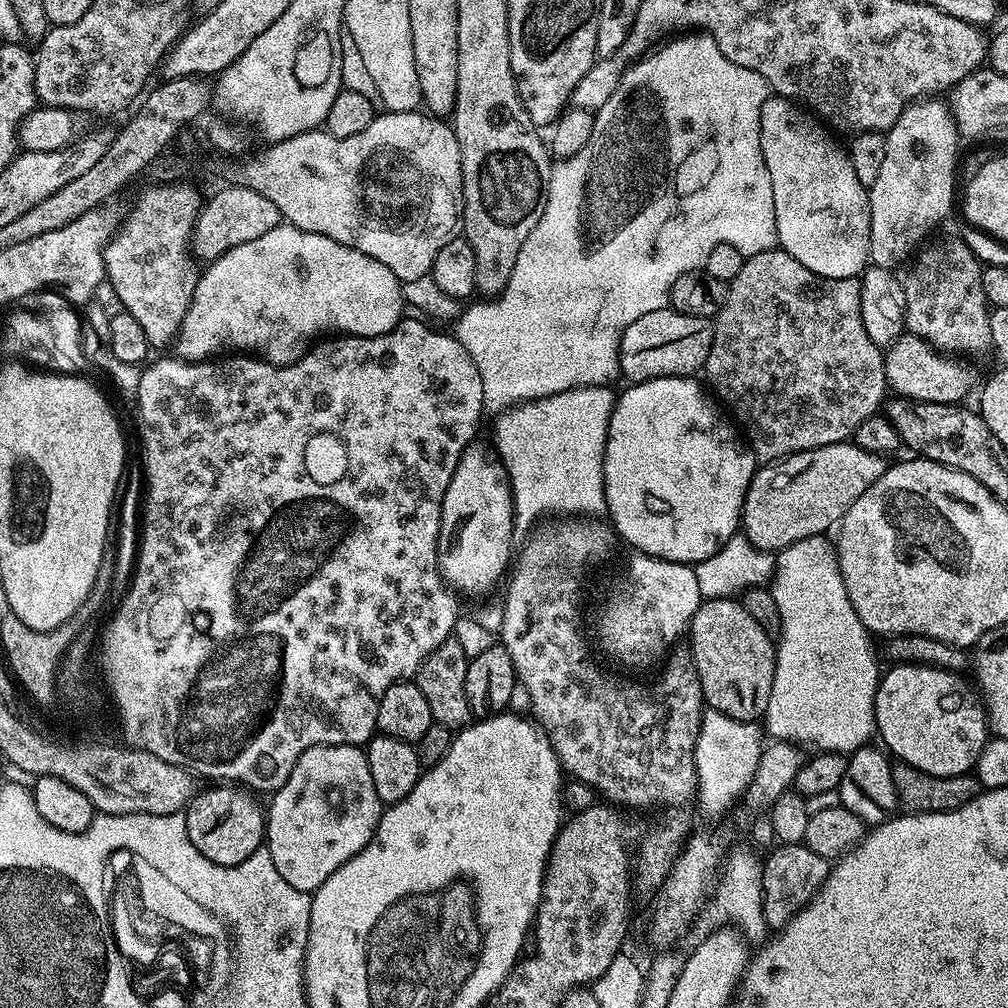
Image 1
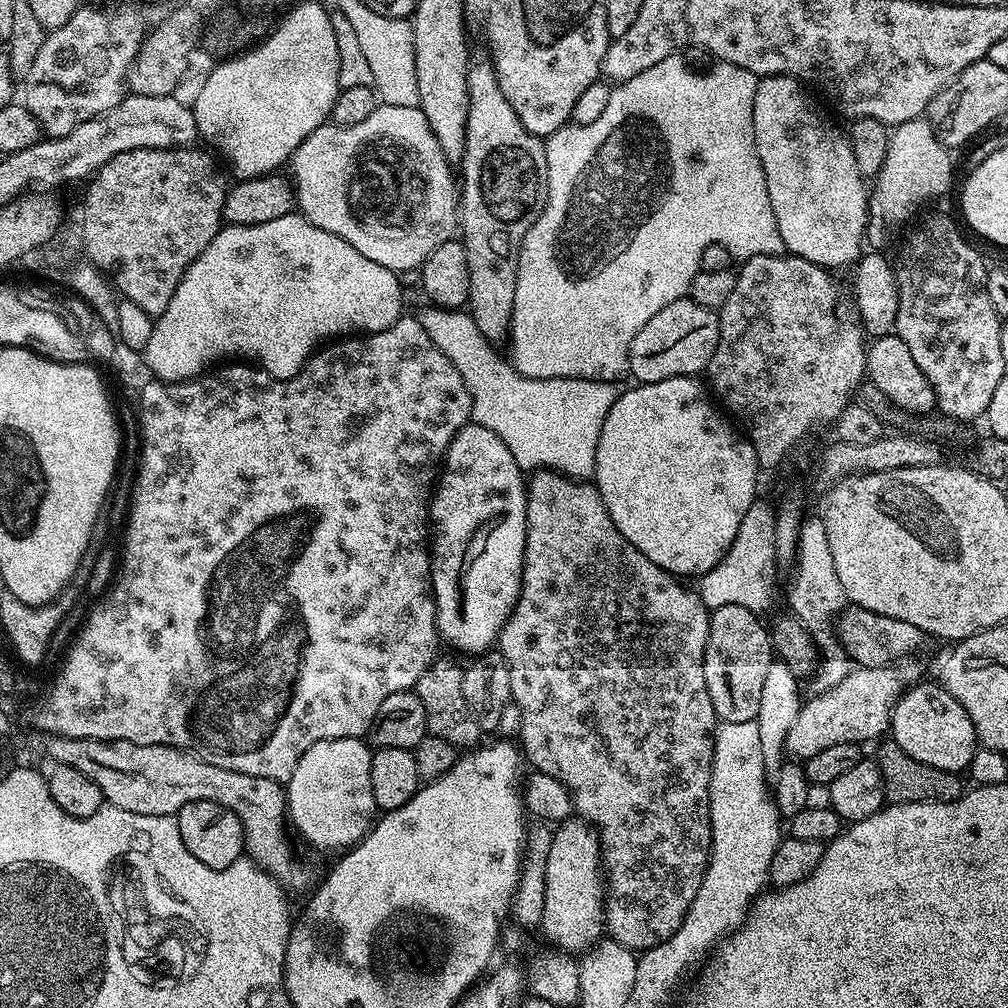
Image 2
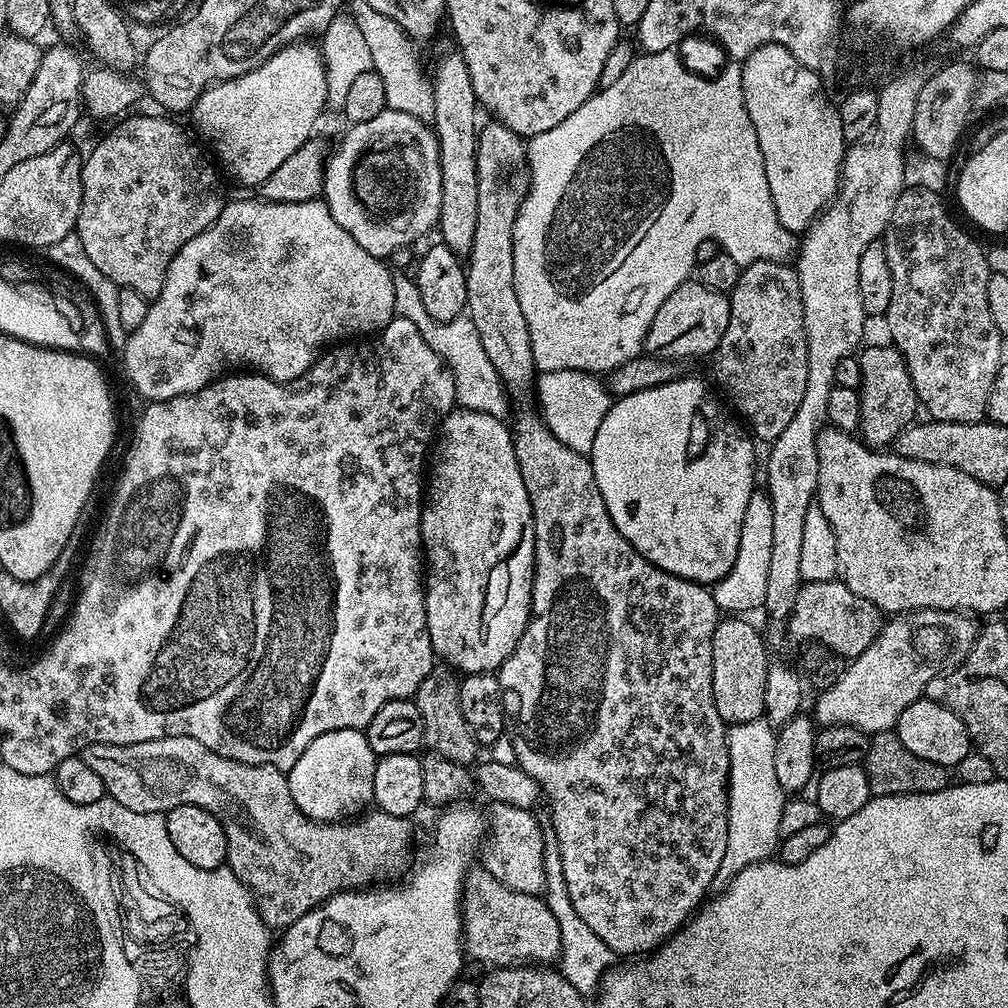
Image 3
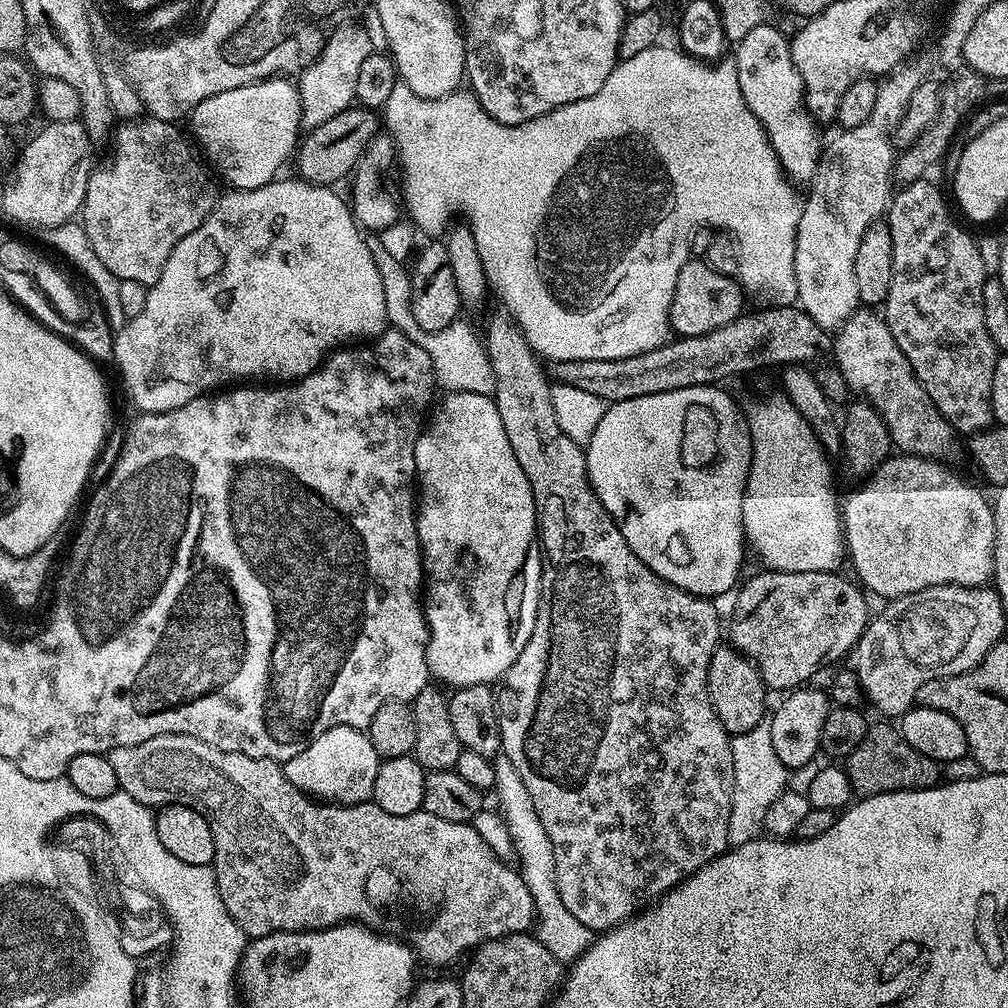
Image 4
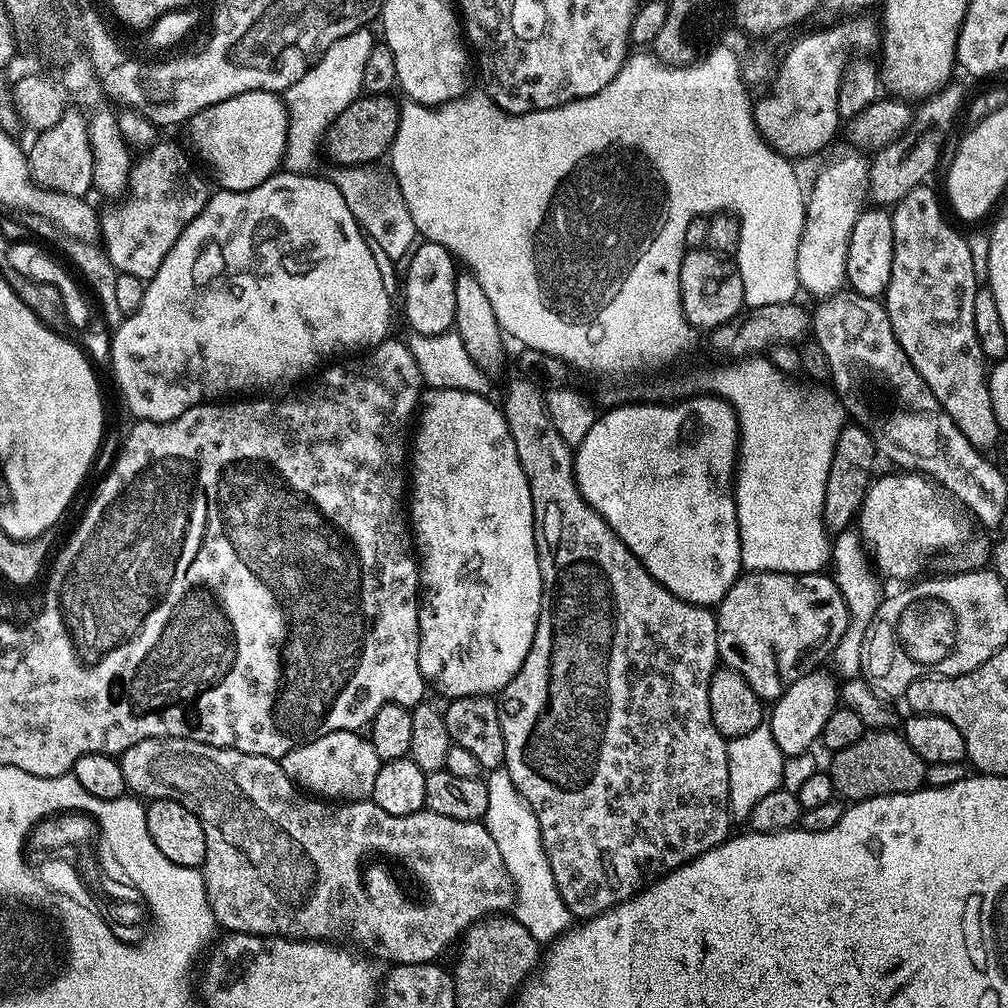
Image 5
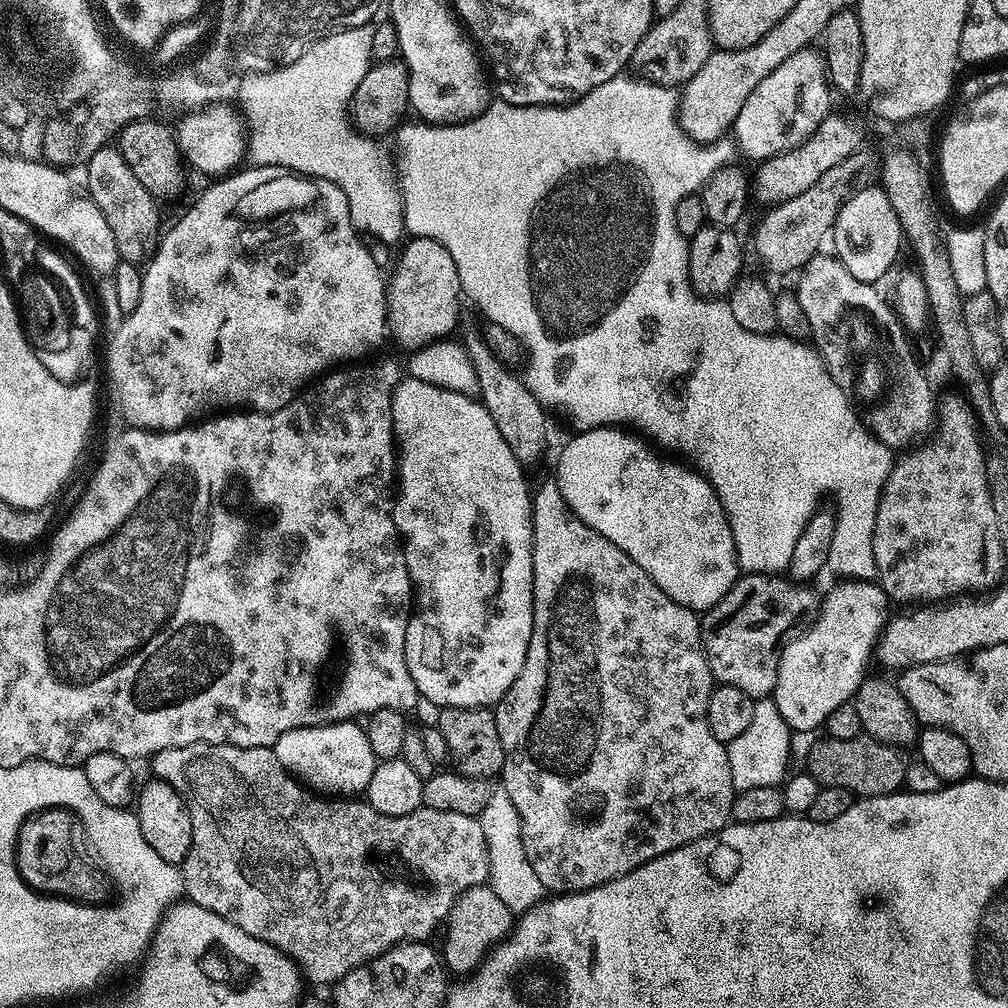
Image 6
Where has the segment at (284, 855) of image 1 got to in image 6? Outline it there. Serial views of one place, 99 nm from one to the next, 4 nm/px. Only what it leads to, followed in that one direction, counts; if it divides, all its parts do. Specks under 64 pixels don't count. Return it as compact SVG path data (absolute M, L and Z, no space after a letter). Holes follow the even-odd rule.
M345 722L343 724L319 724L313 728L299 728L298 730L288 730L286 734L282 734L278 738L278 742L271 747L272 753L278 758L278 762L282 762L282 766L288 771L289 776L295 776L305 788L316 794L323 794L328 798L356 798L367 789L370 778L374 774L378 763L374 750L370 750L370 742L366 738L363 727L356 722Z

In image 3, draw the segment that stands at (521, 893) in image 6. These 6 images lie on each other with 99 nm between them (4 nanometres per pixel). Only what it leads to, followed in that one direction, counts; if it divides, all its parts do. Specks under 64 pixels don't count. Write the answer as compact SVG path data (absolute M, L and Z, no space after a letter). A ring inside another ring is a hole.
M552 831L544 832L544 860L545 860L545 884L542 899L547 902L550 914L558 918L558 930L560 940L559 971L576 990L585 996L590 996L597 991L603 975L613 965L614 954L606 946L582 918L574 911L574 906L568 897L566 890L566 874L562 874L562 854L558 850L558 842Z

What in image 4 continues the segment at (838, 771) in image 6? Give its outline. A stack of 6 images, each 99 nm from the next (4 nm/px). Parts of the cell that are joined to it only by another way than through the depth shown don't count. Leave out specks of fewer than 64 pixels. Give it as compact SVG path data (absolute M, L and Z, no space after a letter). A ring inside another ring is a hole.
M869 723L866 738L862 738L862 742L858 742L858 750L854 750L846 758L846 771L850 778L850 786L857 797L877 796L891 792L917 792L935 788L937 784L941 783L942 768L937 761L926 758L926 754L918 754L918 750L914 750L914 746L910 746L910 742L906 742L902 738L899 727L892 725L891 728L888 725L891 723L880 723L884 724Z

